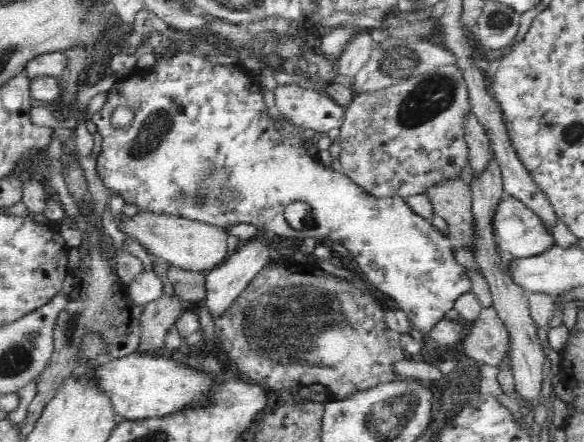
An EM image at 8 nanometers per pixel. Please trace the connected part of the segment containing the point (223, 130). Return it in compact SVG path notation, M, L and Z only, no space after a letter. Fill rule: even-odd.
M176 52L169 57L162 57L152 66L136 70L127 78L117 80L117 83L107 92L107 99L99 113L94 114L92 121L96 124L99 134L102 135L102 150L98 154L96 163L96 172L100 176L100 180L104 182L104 186L108 190L114 190L124 204L136 206L137 212L155 212L159 215L177 216L179 219L196 220L199 223L211 224L218 228L232 228L236 224L253 224L264 231L268 236L276 235L280 238L305 238L314 239L316 244L324 242L326 246L332 247L334 244L342 244L344 248L352 254L356 264L358 264L360 272L362 272L362 281L367 281L376 288L376 292L380 292L382 296L386 296L388 300L392 300L398 310L406 314L414 327L418 328L422 336L427 340L423 346L423 357L428 361L436 361L438 357L437 349L439 346L433 344L427 334L440 322L445 319L445 315L454 309L456 300L472 291L472 280L468 269L456 262L454 258L454 247L457 243L442 230L438 230L432 222L428 222L426 218L419 216L412 208L408 206L405 198L394 196L392 198L382 198L371 195L366 192L365 188L358 186L348 175L342 172L336 172L332 167L326 166L318 156L312 157L308 154L308 146L306 146L306 138L303 135L303 130L300 125L292 123L292 119L277 112L277 110L268 108L268 104L264 102L260 80L257 76L252 76L246 66L242 62L235 66L222 66L222 64L214 64L203 55L198 55L194 52ZM126 106L134 110L134 124L126 130L114 130L110 126L110 117L115 108ZM294 201L308 202L314 209L314 218L306 216L304 218L304 227L300 230L295 229L288 224L285 217L285 206Z

